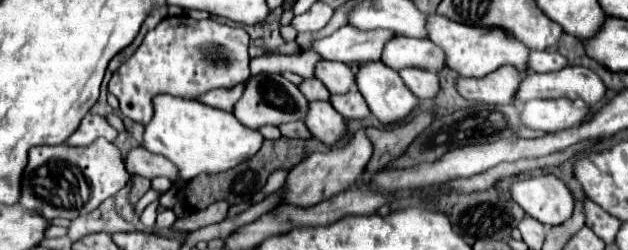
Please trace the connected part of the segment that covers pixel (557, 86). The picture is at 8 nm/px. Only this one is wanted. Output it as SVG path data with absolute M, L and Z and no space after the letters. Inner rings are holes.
M566 66L558 72L536 74L532 72L516 94L518 104L528 102L530 98L572 98L584 100L588 106L598 104L608 92L604 80L590 68L584 66Z

